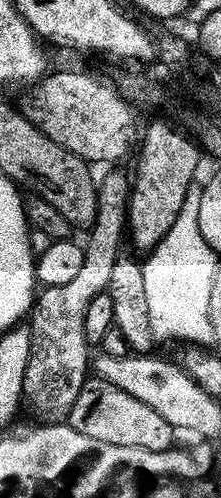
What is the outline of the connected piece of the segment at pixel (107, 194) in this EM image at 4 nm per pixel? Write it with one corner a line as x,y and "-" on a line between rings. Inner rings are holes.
109,174
105,179
100,179
97,191
97,218
88,227
89,239
84,239
83,242
85,251
79,273
76,274
75,280
58,286
46,286
34,297
31,313
27,318
27,329
31,336
31,356
27,360
27,372
23,376
23,402
27,410
37,417
38,423
60,423
68,415
79,396
81,387
87,381
85,369
88,366
90,369
91,366
91,354
89,358
91,343
87,340
83,323
91,300
95,300
95,296
106,293
116,258
123,254
121,237
125,238
127,234
127,207
130,193
131,182
128,177
125,179
121,174

